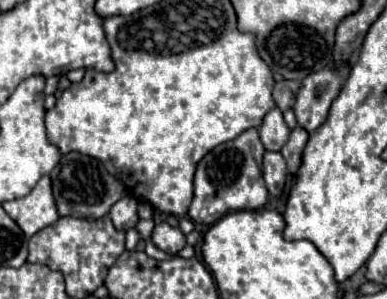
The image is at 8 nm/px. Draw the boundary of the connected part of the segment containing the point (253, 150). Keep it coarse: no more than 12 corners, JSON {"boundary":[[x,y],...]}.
{"boundary":[[248,129],[202,157],[188,217],[262,209],[264,145]]}

